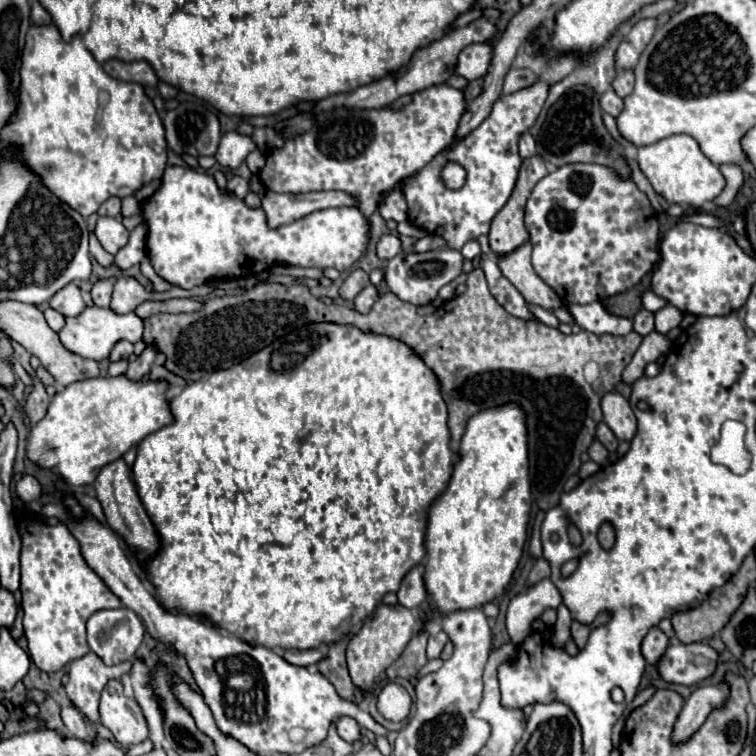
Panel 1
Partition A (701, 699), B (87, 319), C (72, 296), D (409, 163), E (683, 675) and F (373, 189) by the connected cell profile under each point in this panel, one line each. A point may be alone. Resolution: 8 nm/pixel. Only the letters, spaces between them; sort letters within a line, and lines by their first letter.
A
B
C
D F
E

